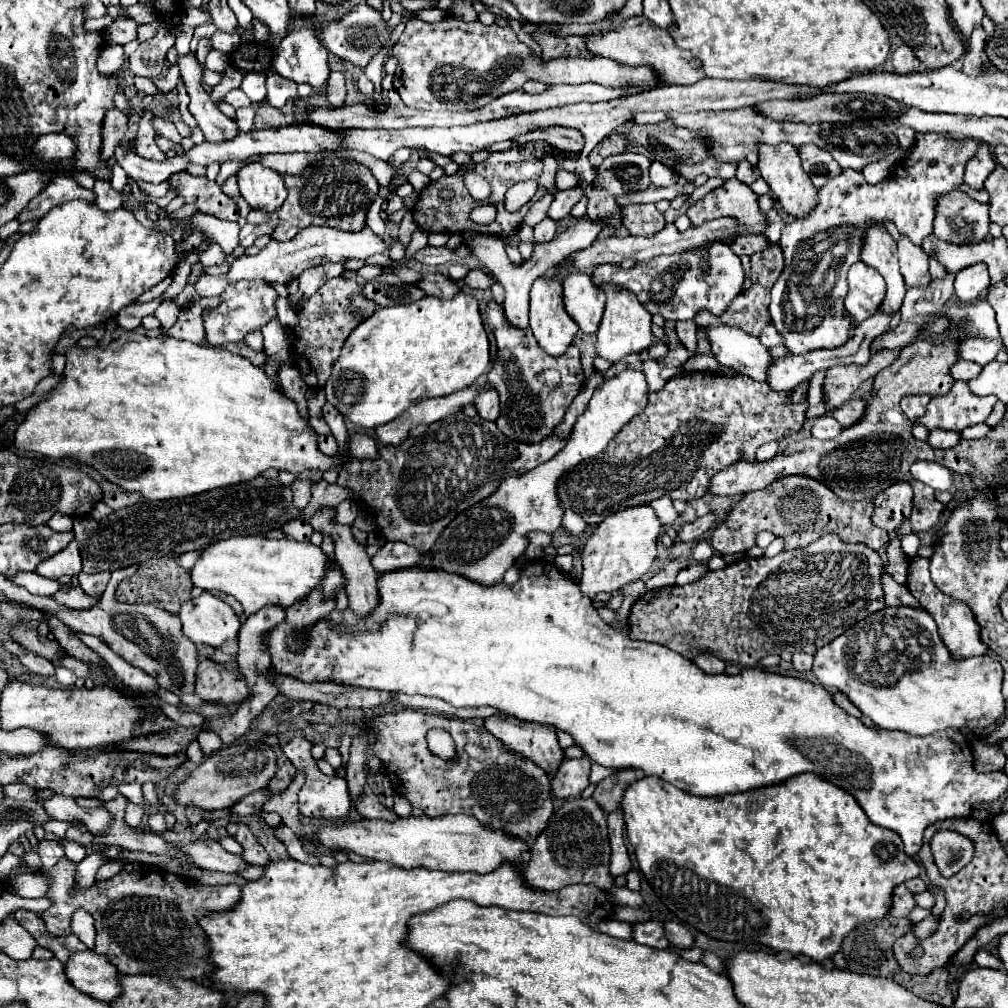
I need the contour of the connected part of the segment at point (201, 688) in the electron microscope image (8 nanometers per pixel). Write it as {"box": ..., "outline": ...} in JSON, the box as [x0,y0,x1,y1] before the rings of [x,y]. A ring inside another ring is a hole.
{"box":[196,660,248,704],"outline":[[[202,660],[198,664],[196,694],[202,700],[234,704],[246,700],[248,684],[240,672],[226,670],[222,664],[216,664],[212,660]]]}

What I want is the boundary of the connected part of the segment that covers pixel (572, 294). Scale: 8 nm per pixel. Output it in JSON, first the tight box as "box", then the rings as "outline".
{"box":[562,272,606,334],"outline":[[[572,272],[562,280],[564,286],[564,306],[574,318],[582,332],[594,334],[598,330],[606,296],[592,284],[590,276],[584,272]]]}

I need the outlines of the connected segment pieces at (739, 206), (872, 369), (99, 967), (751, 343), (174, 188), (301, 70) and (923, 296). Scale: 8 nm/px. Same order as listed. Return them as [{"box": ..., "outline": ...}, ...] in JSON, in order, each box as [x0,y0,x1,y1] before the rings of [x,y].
[{"box":[690,178,766,234],"outline":[[[730,178],[720,188],[708,192],[690,210],[692,224],[714,220],[720,216],[732,216],[748,226],[748,232],[762,234],[766,230],[766,214],[758,208],[758,196],[740,180]]]},{"box":[824,350,900,410],"outline":[[[878,350],[872,354],[872,358],[866,366],[848,364],[848,366],[830,368],[824,378],[826,406],[830,410],[834,410],[834,408],[840,408],[842,404],[846,404],[864,380],[874,378],[880,370],[890,366],[898,358],[898,354],[900,354],[900,350]]]},{"box":[64,950,120,1004],"outline":[[[94,950],[76,952],[64,968],[68,980],[92,998],[110,1004],[120,996],[120,972],[106,956],[98,956]]]},{"box":[696,312,772,366],"outline":[[[700,312],[700,314],[696,316],[696,324],[698,324],[698,326],[708,326],[708,338],[710,338],[710,342],[712,342],[712,354],[718,358],[718,362],[720,362],[722,366],[732,366],[732,364],[734,364],[732,358],[768,358],[768,364],[770,364],[772,356],[770,356],[770,352],[760,344],[758,338],[754,338],[754,336],[750,336],[750,334],[738,330],[738,328],[724,326],[724,324],[720,322],[720,318],[710,316],[708,312]]]},{"box":[166,172,238,220],"outline":[[[178,172],[178,176],[170,176],[166,180],[170,184],[170,192],[176,192],[184,198],[184,202],[198,206],[200,212],[212,214],[220,220],[238,220],[238,206],[232,198],[228,198],[214,180],[206,176],[192,176],[188,172]]]},{"box":[274,22,330,90],"outline":[[[298,22],[274,52],[276,72],[294,82],[306,82],[320,90],[330,74],[328,50],[316,40],[310,24]]]},{"box":[900,274,954,320],"outline":[[[948,274],[942,280],[932,280],[932,284],[926,288],[908,288],[902,308],[900,308],[902,320],[908,320],[910,316],[916,316],[916,314],[942,312],[946,302],[954,296],[952,282],[954,282],[954,276]]]}]

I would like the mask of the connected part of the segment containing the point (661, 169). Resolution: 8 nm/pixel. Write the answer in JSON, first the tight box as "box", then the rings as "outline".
{"box":[650,160,680,186],"outline":[[[654,160],[652,166],[650,166],[650,178],[656,186],[670,186],[670,184],[676,184],[680,176],[670,166],[660,164],[658,160]]]}

